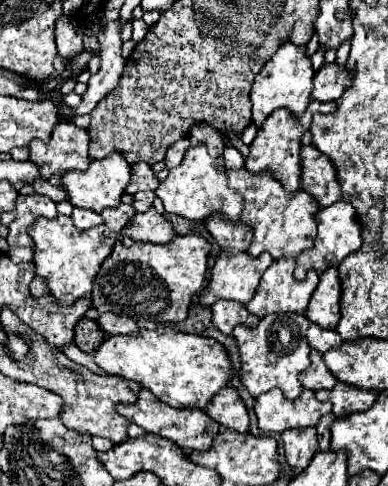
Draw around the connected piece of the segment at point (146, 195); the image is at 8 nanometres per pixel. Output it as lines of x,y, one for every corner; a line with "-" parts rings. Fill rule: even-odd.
137,192
133,206
135,206
137,212
145,212
145,210
151,210
153,208
153,200
155,200
155,194
153,192

